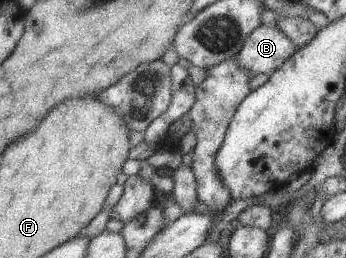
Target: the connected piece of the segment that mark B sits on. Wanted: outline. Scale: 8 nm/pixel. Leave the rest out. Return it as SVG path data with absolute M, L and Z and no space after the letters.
M275 25L254 28L233 60L251 76L270 74L296 52L296 45Z

